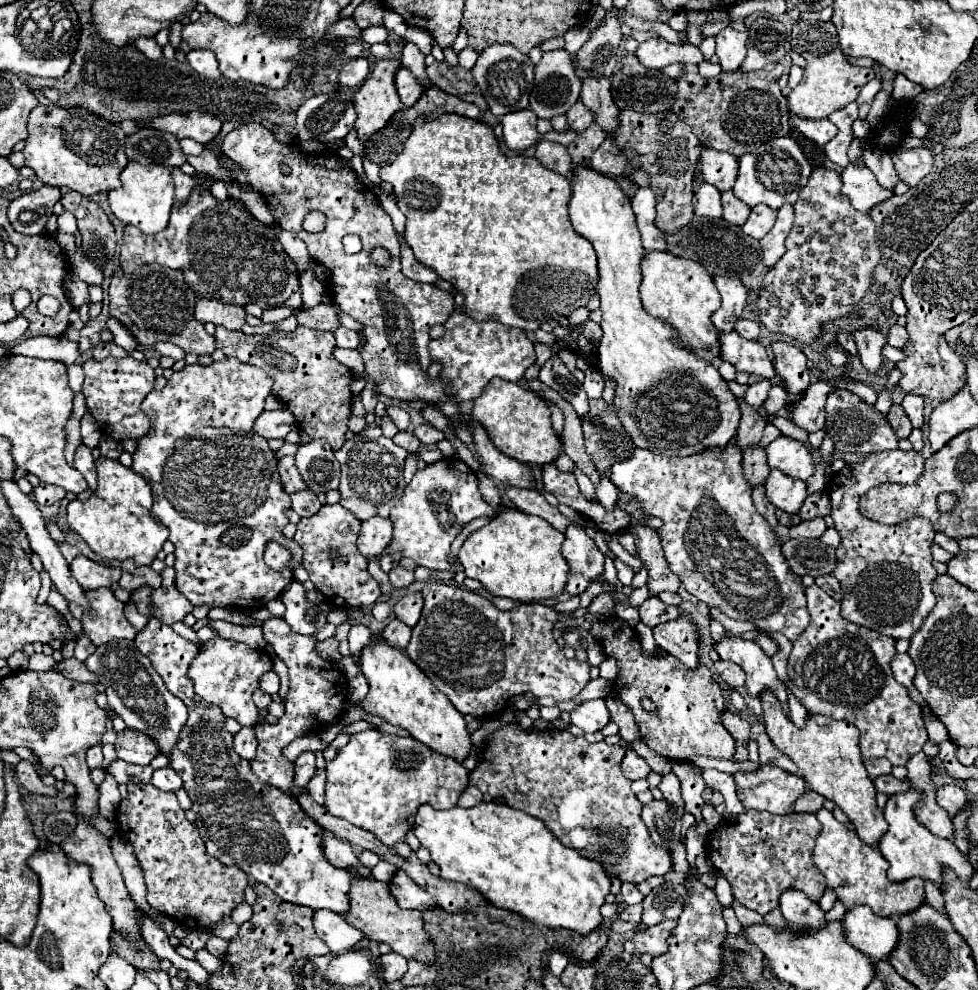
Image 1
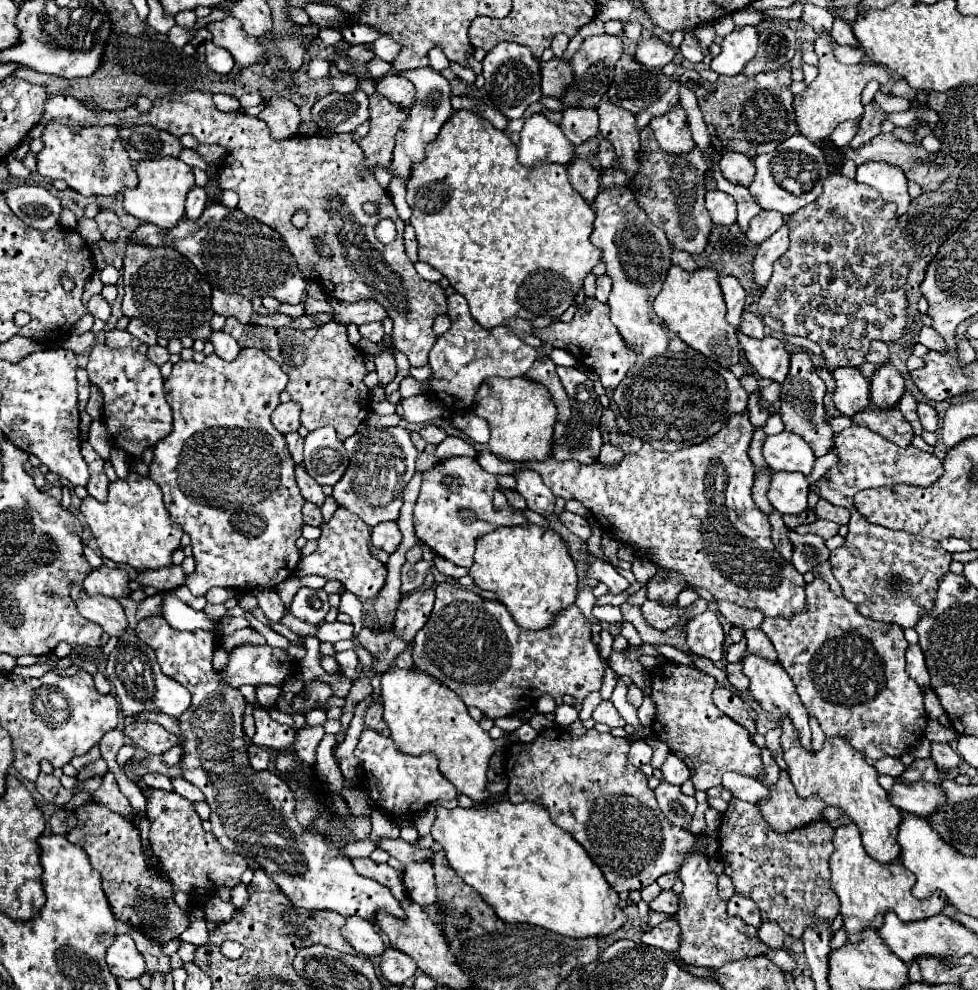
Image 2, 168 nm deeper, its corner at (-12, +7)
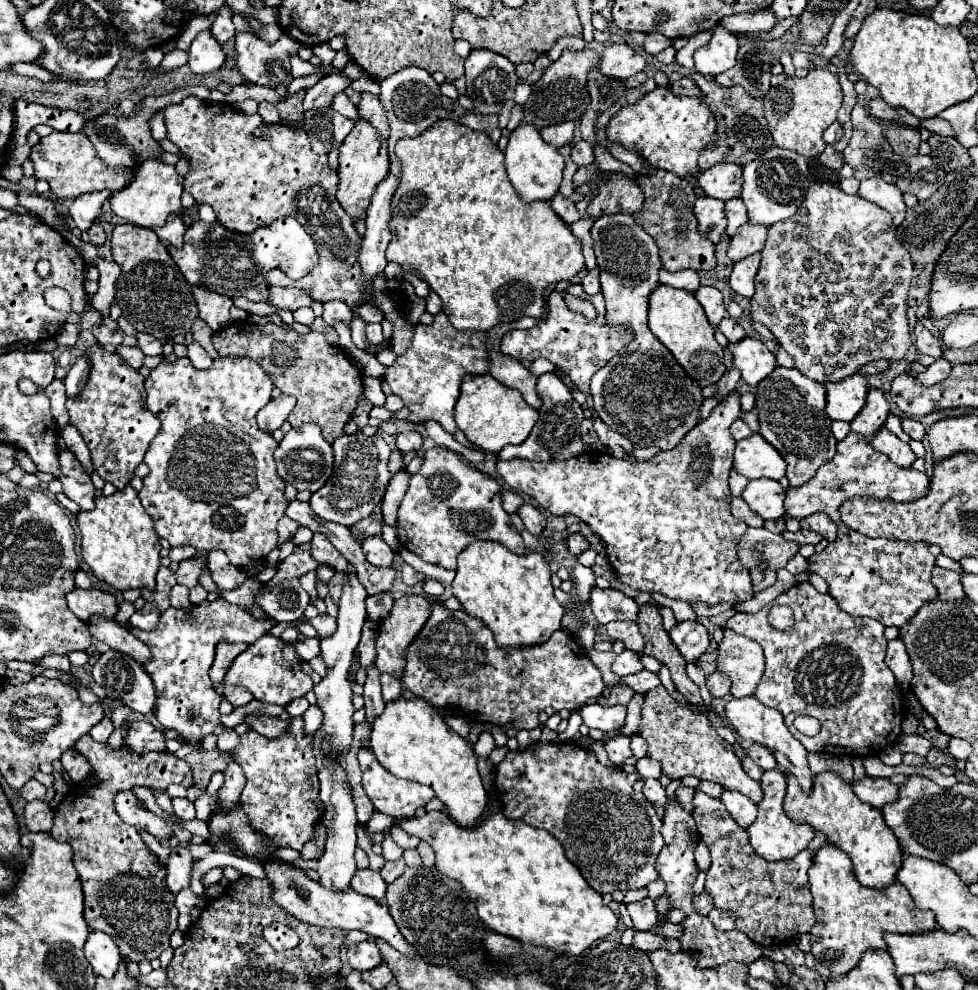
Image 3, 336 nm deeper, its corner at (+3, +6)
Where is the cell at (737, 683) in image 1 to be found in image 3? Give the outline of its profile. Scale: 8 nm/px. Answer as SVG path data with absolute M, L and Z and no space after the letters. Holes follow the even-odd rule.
M715 672L707 678L707 688L709 688L711 696L723 698L725 694L729 694L729 678L721 676L721 672Z

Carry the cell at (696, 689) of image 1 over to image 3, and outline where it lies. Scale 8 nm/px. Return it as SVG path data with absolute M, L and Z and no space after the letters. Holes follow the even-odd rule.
M657 686L645 694L645 704L641 710L641 724L637 734L647 740L647 754L661 762L661 770L671 780L685 776L695 776L699 780L711 780L721 784L725 790L737 790L745 794L751 802L759 804L763 800L763 790L759 782L747 776L741 768L741 760L735 756L729 742L725 742L715 728L709 724L705 714L695 714L689 708L681 708L663 686Z

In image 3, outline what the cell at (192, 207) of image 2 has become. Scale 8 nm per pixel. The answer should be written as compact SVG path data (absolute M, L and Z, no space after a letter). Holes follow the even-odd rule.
M169 216L169 220L167 220L165 226L155 228L155 234L159 236L159 240L163 244L181 248L183 246L183 234L185 234L185 226L181 222L181 216Z

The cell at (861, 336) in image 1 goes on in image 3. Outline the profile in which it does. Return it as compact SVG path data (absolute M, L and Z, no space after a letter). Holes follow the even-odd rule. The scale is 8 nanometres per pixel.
M871 388L865 408L851 422L851 432L865 438L867 442L871 442L871 438L885 424L887 416L889 416L889 404L887 404L883 392L877 388Z

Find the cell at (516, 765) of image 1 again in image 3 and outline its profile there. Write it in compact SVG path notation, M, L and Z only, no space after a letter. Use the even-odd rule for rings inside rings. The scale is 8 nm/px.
M537 742L523 752L507 752L507 756L497 764L495 784L501 794L503 814L511 820L523 820L529 826L551 832L565 848L567 858L599 894L645 888L657 878L655 860L665 844L661 840L661 818L643 792L633 790L633 780L629 774L621 774L599 764L595 754L583 746L575 742Z

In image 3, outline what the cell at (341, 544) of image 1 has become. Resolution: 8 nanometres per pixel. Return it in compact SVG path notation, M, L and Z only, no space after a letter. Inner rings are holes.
M313 534L313 540L311 540L313 548L311 548L311 556L319 562L319 564L333 564L337 572L345 572L345 564L347 560L341 556L341 552L337 552L333 548L333 544L321 536L321 534Z

